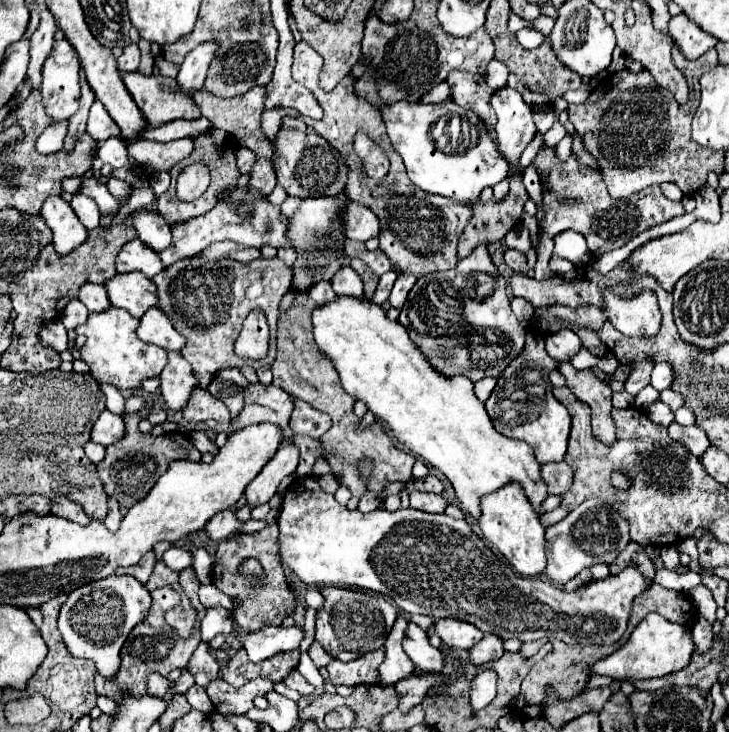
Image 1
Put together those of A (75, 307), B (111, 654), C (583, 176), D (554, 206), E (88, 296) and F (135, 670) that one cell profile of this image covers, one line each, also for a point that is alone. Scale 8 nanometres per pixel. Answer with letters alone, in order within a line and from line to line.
A
B
C D
E
F

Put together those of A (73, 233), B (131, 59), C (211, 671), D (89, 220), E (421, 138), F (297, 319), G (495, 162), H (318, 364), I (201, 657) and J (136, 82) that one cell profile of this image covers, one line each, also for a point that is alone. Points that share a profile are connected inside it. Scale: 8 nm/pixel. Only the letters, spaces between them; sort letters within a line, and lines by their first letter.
A
B
C I
D
E G
F H
J

